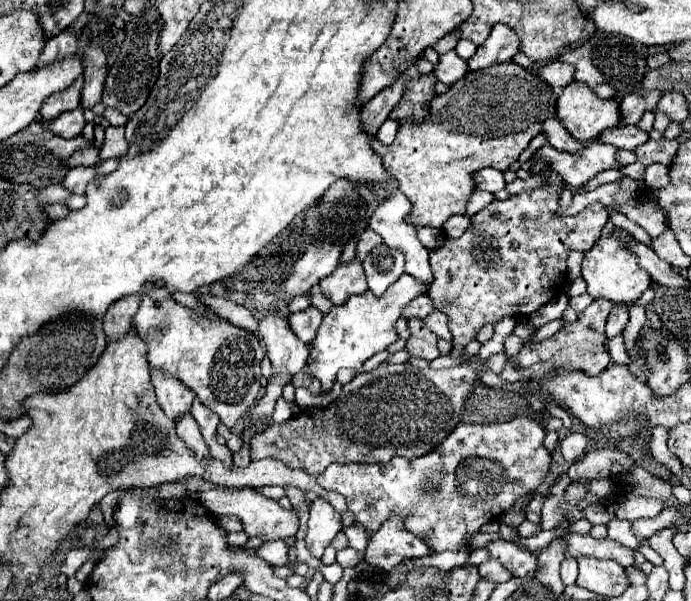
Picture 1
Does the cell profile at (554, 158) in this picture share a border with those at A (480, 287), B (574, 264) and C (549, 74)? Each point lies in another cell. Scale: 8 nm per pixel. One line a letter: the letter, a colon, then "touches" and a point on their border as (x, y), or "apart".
A: touches (554, 175)
B: apart
C: apart

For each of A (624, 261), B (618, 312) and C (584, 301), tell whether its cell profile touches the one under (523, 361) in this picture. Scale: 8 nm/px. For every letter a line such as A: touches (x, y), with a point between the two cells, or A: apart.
A: touches (605, 299)
B: touches (606, 324)
C: touches (586, 307)

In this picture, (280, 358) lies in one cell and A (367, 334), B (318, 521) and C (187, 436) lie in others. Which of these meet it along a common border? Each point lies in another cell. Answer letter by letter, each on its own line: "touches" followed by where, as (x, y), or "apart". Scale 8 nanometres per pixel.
A: touches (308, 355)
B: apart
C: apart

